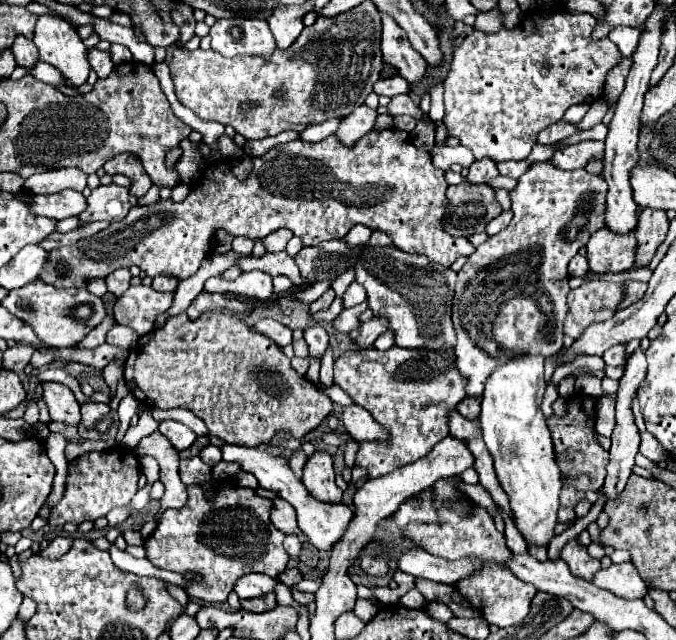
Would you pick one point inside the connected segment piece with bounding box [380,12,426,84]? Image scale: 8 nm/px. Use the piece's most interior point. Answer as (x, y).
(396, 50)

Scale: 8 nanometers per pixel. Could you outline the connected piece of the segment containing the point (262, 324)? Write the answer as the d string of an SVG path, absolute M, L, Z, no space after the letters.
M272 318L258 320L254 324L254 330L260 332L260 334L264 334L264 336L268 336L270 340L274 340L280 348L284 348L286 344L292 342L292 330L288 326L284 326L284 324L280 324L280 322L272 320Z

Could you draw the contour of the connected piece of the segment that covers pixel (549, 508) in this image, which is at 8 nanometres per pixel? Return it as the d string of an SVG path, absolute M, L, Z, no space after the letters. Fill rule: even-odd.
M524 356L496 368L484 388L480 426L502 490L510 500L514 526L530 544L550 544L560 508L560 468L556 462L552 436L540 410L544 380L544 358Z

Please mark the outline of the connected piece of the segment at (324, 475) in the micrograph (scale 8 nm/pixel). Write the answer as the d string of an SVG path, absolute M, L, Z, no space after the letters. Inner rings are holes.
M318 450L318 452L314 452L312 458L308 458L308 462L304 466L302 484L316 500L330 502L330 504L342 502L342 490L334 482L332 458L324 450Z

